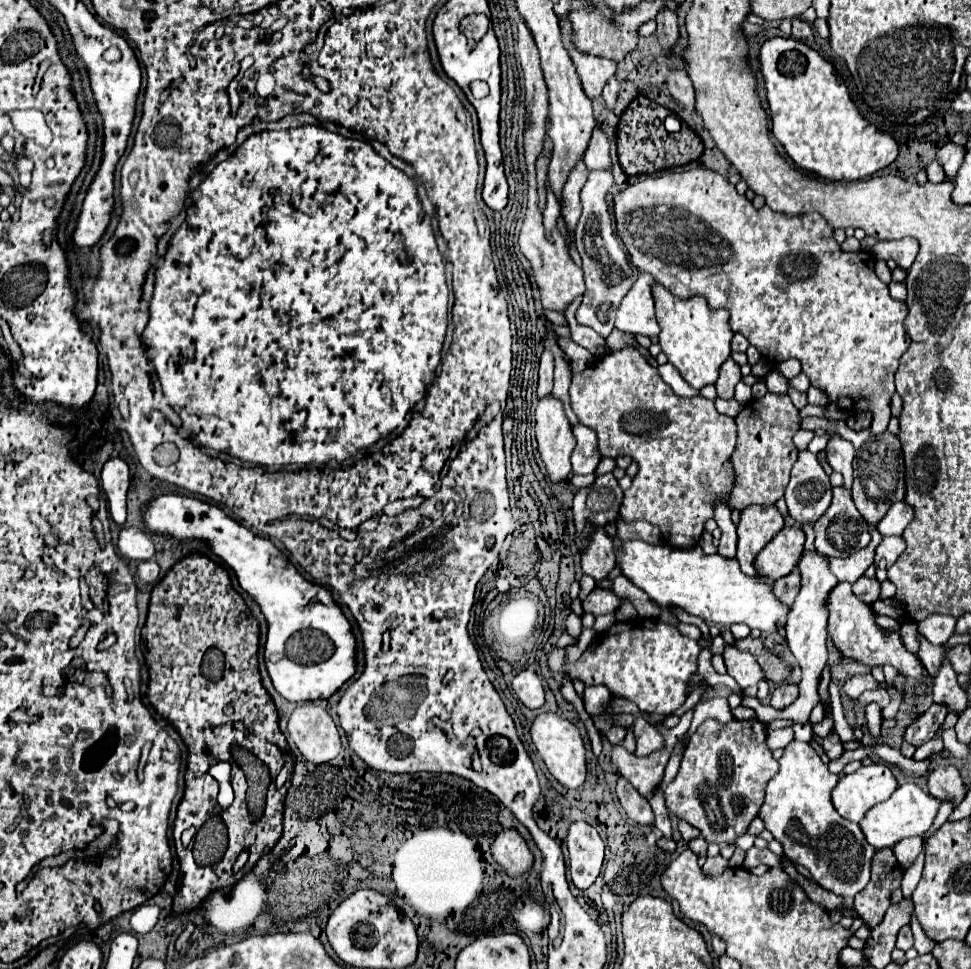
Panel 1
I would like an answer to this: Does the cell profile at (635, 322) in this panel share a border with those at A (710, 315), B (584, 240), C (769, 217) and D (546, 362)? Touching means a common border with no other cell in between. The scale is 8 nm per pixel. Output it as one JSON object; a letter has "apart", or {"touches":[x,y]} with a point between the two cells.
{"A":{"touches":[654,309]},"B":{"touches":[620,303]},"C":{"touches":[649,274]},"D":"apart"}

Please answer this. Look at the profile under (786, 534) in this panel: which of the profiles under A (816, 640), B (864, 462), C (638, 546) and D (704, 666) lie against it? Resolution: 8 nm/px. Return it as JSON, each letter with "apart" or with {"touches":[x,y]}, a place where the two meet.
{"A":{"touches":[798,558]},"B":"apart","C":{"touches":[765,577]},"D":"apart"}

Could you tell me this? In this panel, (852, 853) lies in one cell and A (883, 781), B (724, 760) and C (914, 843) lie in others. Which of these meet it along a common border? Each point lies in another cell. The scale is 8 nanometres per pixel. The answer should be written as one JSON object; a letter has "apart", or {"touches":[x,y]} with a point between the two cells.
{"A":{"touches":[836,809]},"B":{"touches":[765,788]},"C":"apart"}

